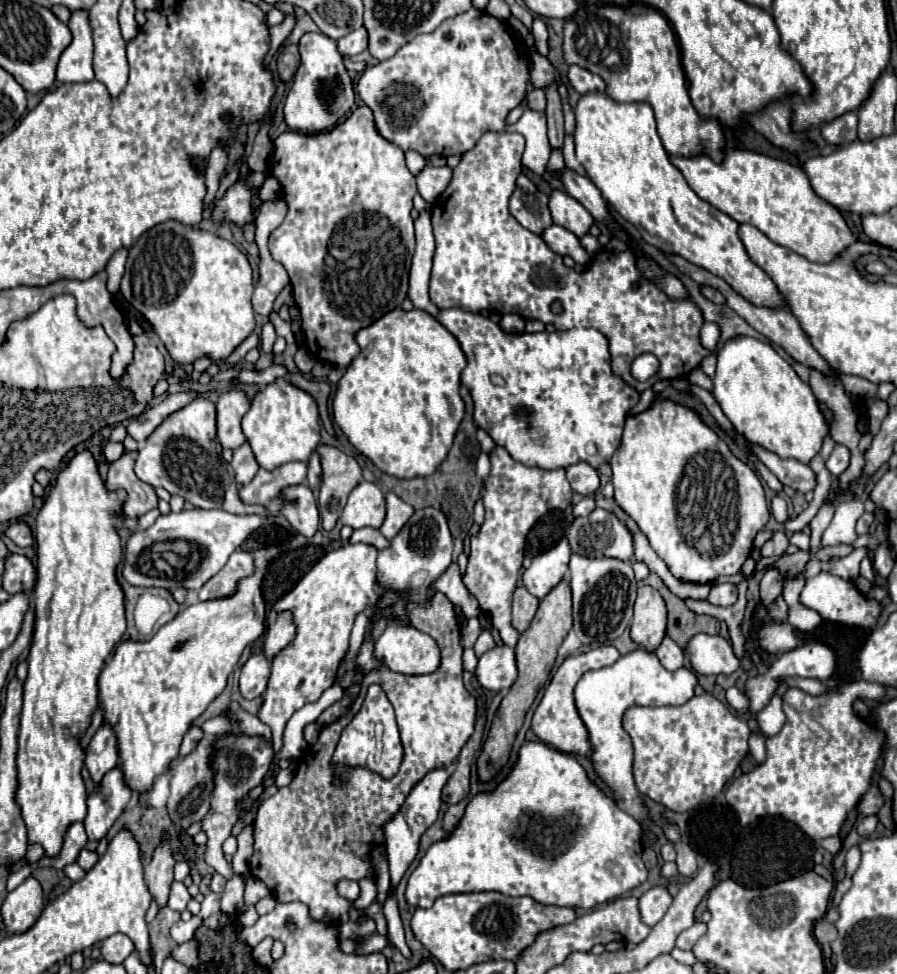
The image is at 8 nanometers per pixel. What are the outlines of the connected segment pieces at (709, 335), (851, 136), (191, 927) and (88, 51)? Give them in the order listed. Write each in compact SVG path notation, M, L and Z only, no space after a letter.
M706 323L706 325L700 329L700 343L702 343L702 347L706 347L706 349L716 347L716 337L718 337L718 325Z
M848 111L846 115L840 115L838 119L826 123L822 127L822 137L828 143L850 143L856 139L856 127L858 127L858 115L854 111Z
M192 917L192 919L186 921L186 923L184 923L184 921L178 921L178 923L174 923L172 929L170 929L170 937L172 937L176 943L186 943L186 941L192 939L194 931L196 931L200 925L202 925L202 921L196 919L196 917Z
M72 11L70 23L72 31L72 43L64 49L58 69L56 69L56 79L60 83L88 83L94 79L92 71L92 31L90 31L90 19L88 11Z

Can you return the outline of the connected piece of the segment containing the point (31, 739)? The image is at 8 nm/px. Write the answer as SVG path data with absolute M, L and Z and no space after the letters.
M84 449L56 475L36 517L38 579L32 601L36 619L18 731L16 803L20 805L28 827L28 841L40 843L46 855L58 855L66 827L86 817L86 789L80 775L86 753L80 745L80 737L90 727L92 715L98 707L98 675L116 641L120 641L126 631L124 591L116 579L116 567L122 561L122 543L116 529L122 519L122 515L118 515L118 503L122 503L122 495L106 491L106 483L98 471L98 461L90 449Z

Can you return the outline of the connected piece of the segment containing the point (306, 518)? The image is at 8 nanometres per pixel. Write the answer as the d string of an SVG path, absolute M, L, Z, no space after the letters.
M308 485L286 487L286 491L282 491L282 495L286 495L286 499L290 499L290 503L286 503L286 507L282 507L282 515L292 523L294 531L298 531L306 537L312 537L318 529L320 517L318 517L316 499L314 499L312 491L308 489Z

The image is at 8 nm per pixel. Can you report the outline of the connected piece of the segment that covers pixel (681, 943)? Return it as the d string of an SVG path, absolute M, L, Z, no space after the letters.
M694 923L690 929L682 931L676 939L676 947L678 949L684 949L684 951L690 951L694 947L694 943L706 933L706 923Z

